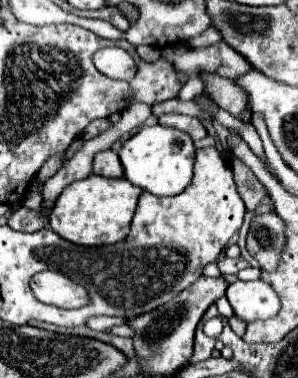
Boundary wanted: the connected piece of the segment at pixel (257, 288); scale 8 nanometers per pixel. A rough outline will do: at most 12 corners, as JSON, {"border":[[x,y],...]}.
{"border":[[263,280],[233,282],[227,300],[243,322],[269,320],[281,308]]}

